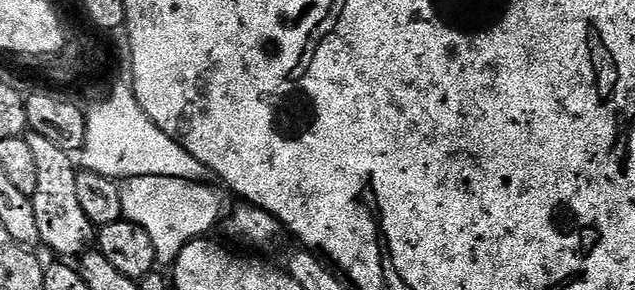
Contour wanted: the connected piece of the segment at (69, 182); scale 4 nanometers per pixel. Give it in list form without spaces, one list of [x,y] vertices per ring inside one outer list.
[[[32,133],[24,136],[27,145],[31,145],[31,153],[35,156],[39,185],[37,192],[31,196],[35,209],[35,221],[39,224],[39,237],[44,246],[54,251],[54,256],[80,257],[90,250],[95,243],[95,225],[83,213],[83,205],[79,203],[77,177],[79,167],[73,164],[74,156],[68,151],[59,149],[59,145],[47,141],[47,137]]]

